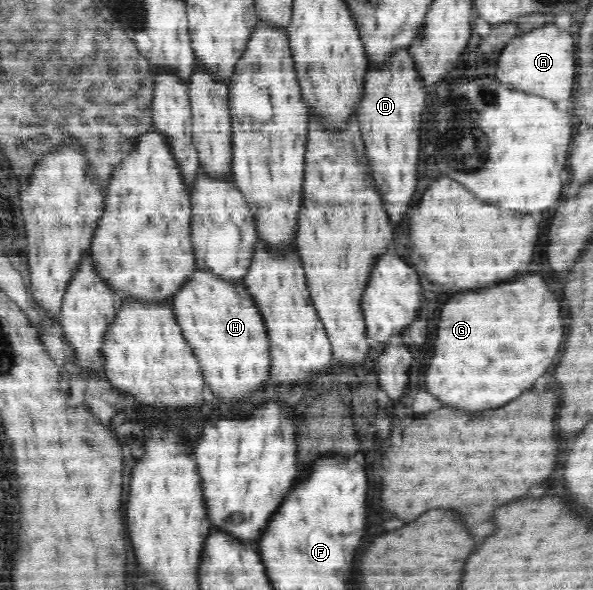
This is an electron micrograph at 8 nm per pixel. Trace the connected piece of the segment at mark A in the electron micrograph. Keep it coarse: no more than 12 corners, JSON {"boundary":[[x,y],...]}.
{"boundary":[[555,25],[504,47],[495,79],[551,101],[569,99],[573,35]]}

